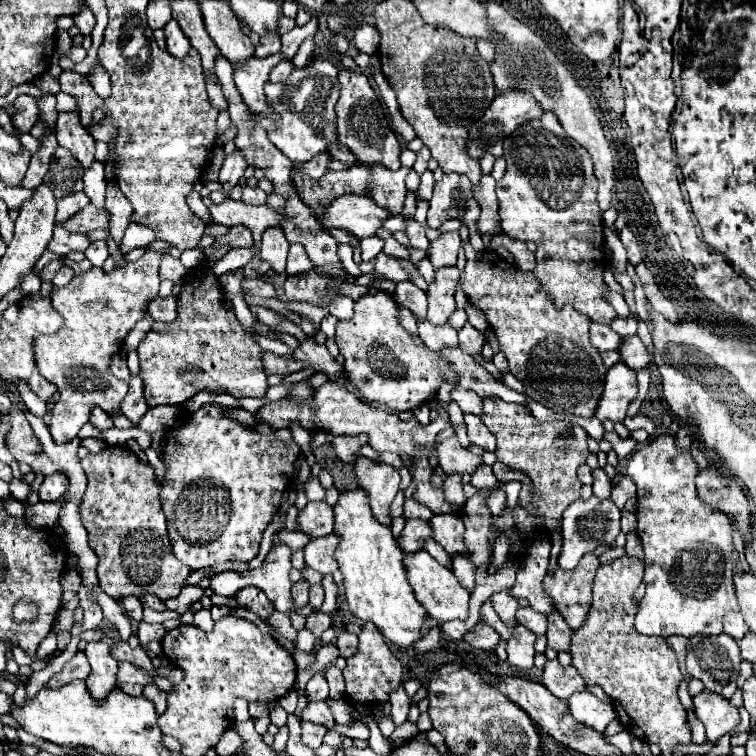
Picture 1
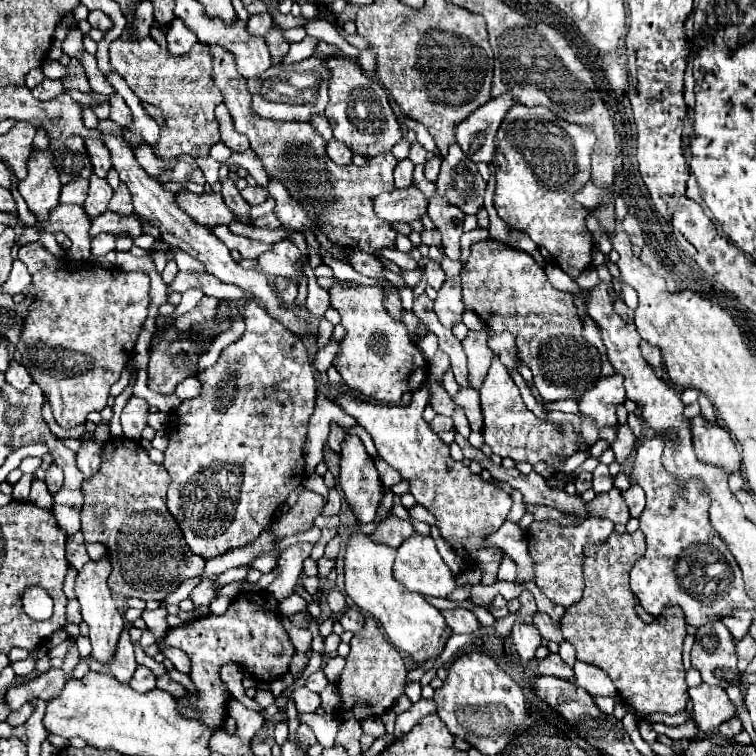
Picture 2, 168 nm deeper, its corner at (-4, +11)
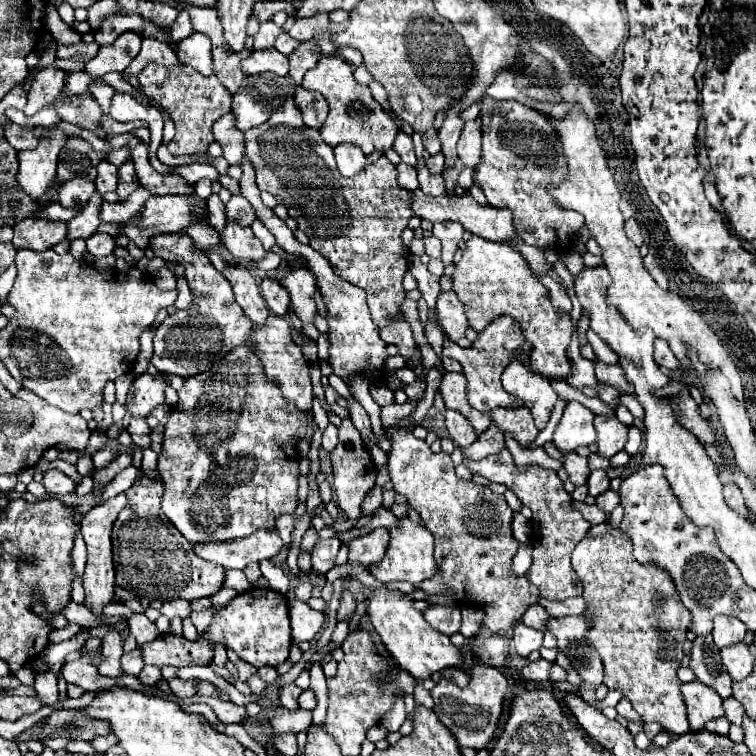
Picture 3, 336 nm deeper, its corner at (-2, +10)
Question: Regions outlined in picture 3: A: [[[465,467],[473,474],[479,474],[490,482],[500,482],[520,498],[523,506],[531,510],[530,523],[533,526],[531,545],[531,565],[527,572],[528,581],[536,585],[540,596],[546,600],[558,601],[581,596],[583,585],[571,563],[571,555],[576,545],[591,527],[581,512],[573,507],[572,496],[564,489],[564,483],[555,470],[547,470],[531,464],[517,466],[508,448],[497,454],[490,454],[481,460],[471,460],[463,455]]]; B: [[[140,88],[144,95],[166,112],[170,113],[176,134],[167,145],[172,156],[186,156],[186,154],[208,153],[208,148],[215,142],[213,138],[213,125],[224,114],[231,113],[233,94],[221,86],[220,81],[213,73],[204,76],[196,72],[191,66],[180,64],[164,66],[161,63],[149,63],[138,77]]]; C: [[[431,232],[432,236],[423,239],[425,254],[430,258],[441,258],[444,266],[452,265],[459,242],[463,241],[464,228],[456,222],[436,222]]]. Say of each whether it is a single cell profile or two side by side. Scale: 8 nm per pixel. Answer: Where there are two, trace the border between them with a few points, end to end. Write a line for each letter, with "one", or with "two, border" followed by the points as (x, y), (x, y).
A: one
B: one
C: two, border (432, 235), (440, 242), (441, 257)

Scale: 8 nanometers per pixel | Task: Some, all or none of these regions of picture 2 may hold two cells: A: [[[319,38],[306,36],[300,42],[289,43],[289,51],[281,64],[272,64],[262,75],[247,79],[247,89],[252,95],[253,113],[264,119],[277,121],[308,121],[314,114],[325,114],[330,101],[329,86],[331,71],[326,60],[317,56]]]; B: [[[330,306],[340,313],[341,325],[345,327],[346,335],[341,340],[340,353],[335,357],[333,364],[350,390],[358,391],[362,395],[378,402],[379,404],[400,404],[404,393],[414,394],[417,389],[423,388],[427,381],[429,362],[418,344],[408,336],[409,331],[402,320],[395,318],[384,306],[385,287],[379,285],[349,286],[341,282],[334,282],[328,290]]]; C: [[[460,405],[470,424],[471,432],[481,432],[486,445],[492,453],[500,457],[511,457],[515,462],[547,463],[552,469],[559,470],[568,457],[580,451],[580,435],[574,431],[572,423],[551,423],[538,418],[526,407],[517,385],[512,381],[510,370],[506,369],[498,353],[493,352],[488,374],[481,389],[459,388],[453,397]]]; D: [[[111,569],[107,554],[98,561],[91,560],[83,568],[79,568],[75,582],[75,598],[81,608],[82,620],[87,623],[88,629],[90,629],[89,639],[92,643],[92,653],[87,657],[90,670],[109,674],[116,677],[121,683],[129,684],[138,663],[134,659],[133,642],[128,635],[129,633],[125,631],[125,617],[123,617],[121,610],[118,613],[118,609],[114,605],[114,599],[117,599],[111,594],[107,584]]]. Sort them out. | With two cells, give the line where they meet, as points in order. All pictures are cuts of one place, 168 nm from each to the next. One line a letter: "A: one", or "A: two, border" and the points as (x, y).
A: two, border (315, 54), (295, 62), (282, 63)
B: one
C: two, border (479, 390), (482, 416), (481, 432)
D: two, border (124, 630), (120, 634), (114, 649), (114, 656), (110, 661), (102, 663), (89, 657)

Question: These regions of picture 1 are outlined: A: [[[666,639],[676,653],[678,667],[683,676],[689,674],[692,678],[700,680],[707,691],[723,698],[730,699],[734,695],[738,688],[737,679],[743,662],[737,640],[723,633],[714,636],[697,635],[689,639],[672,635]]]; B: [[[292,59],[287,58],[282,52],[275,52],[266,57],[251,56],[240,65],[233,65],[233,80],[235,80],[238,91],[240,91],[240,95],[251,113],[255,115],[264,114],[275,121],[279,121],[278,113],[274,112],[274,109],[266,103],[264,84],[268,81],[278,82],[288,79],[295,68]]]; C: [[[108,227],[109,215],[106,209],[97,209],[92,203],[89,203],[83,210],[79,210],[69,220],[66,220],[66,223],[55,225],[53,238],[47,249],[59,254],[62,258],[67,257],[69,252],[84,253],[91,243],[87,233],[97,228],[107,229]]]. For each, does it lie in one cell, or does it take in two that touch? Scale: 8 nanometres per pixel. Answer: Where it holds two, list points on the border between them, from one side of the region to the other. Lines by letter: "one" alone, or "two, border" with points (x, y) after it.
A: two, border (689, 639), (684, 659), (685, 668), (688, 673)
B: two, border (291, 63), (289, 61), (278, 63), (269, 72), (269, 80)
C: two, border (60, 226), (71, 232), (86, 234)

